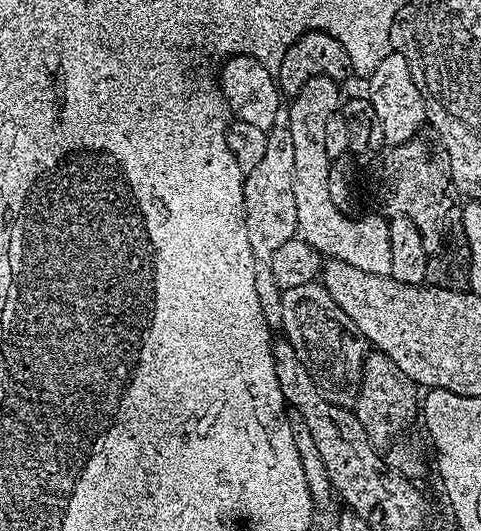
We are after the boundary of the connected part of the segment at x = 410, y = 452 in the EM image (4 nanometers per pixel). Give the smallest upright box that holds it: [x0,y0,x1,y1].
[353,350,427,478]

